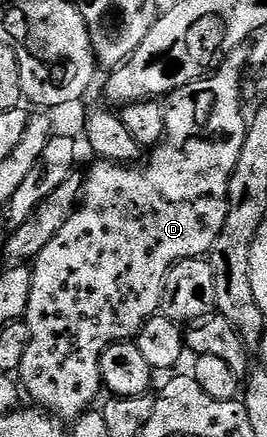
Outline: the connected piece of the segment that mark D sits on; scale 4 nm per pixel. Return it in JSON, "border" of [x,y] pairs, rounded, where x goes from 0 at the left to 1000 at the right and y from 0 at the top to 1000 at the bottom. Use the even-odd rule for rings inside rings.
{"border":[[[918,112],[873,114],[813,160],[629,217],[614,233],[622,309],[558,346],[562,364],[547,373],[543,368],[528,375],[356,368],[337,400],[330,396],[318,400],[315,432],[285,478],[255,494],[240,517],[210,531],[210,540],[180,549],[165,577],[150,577],[142,588],[124,593],[112,620],[120,668],[105,675],[105,705],[90,730],[105,741],[112,785],[105,805],[90,805],[90,824],[75,824],[60,856],[75,867],[79,890],[94,899],[97,892],[112,899],[112,911],[127,918],[116,922],[131,931],[184,943],[221,961],[273,961],[341,936],[363,922],[352,918],[363,915],[367,899],[386,899],[390,892],[375,860],[382,808],[419,787],[513,776],[536,741],[603,712],[607,661],[622,648],[622,625],[674,595],[783,584],[794,558],[809,558],[809,540],[824,540],[824,522],[839,522],[839,503],[854,494],[854,421],[869,412],[884,366],[899,366],[899,339],[914,339],[914,311],[929,286],[929,261],[906,254],[906,167],[921,160],[921,121]]]}

